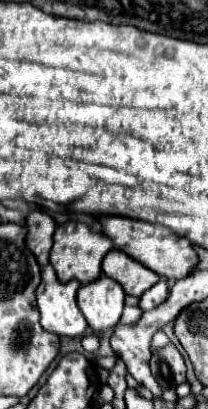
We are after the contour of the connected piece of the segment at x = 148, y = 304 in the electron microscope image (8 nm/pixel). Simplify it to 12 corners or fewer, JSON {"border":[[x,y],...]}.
{"border":[[167,280],[143,292],[139,308],[153,310],[169,294]]}

